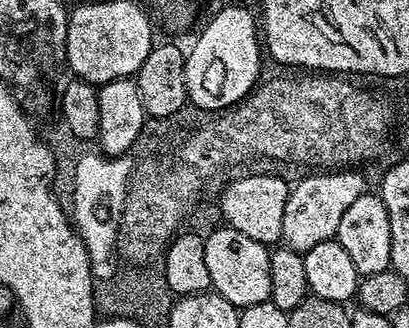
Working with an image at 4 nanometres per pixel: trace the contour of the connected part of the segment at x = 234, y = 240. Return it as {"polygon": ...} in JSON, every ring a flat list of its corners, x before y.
{"polygon":[[219,225,210,236,206,235,204,240,204,263,208,265,210,286,215,295,224,297,224,301,239,309,270,302,272,265,271,248,267,244,252,241,252,237,240,233,240,229,225,225]]}

